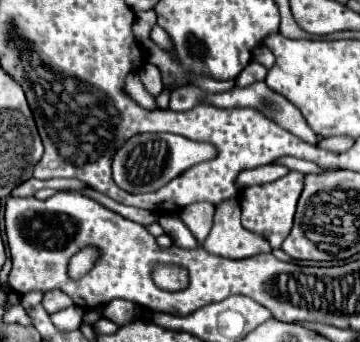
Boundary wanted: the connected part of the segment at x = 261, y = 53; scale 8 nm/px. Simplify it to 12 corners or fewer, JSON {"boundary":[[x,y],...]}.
{"boundary":[[265,44],[255,50],[255,62],[271,68],[275,56],[269,52]]}

